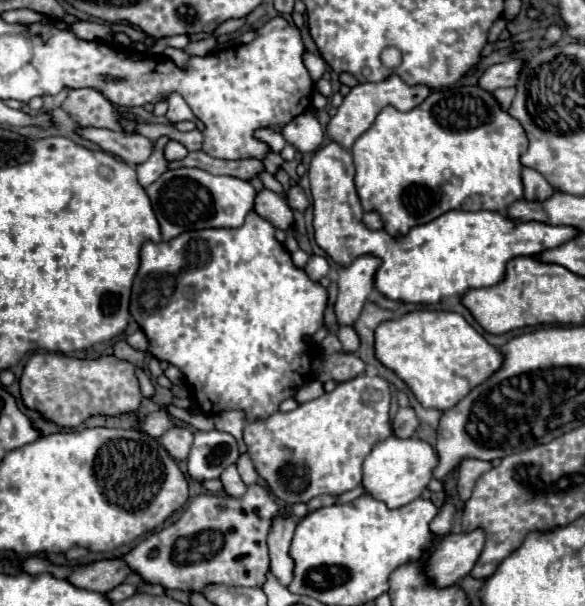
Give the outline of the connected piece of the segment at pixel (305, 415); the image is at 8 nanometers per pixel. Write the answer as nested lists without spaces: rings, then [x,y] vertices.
[[[360,374],[358,378],[338,384],[332,392],[326,392],[312,402],[300,404],[292,412],[276,412],[266,420],[256,420],[244,426],[244,444],[260,480],[272,490],[276,498],[288,506],[298,502],[306,504],[320,494],[340,496],[342,492],[356,488],[362,480],[364,458],[370,454],[374,444],[386,440],[392,434],[390,400],[390,386],[384,378]]]

